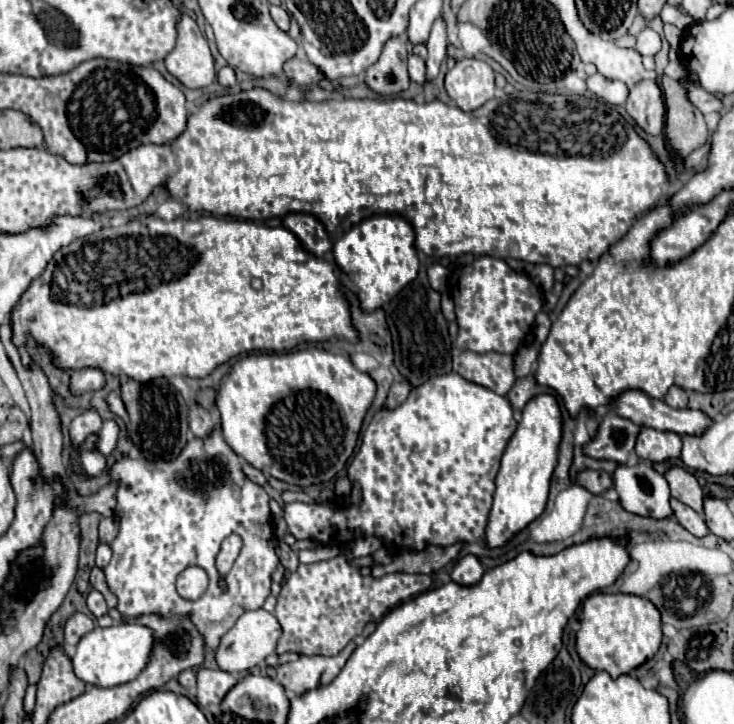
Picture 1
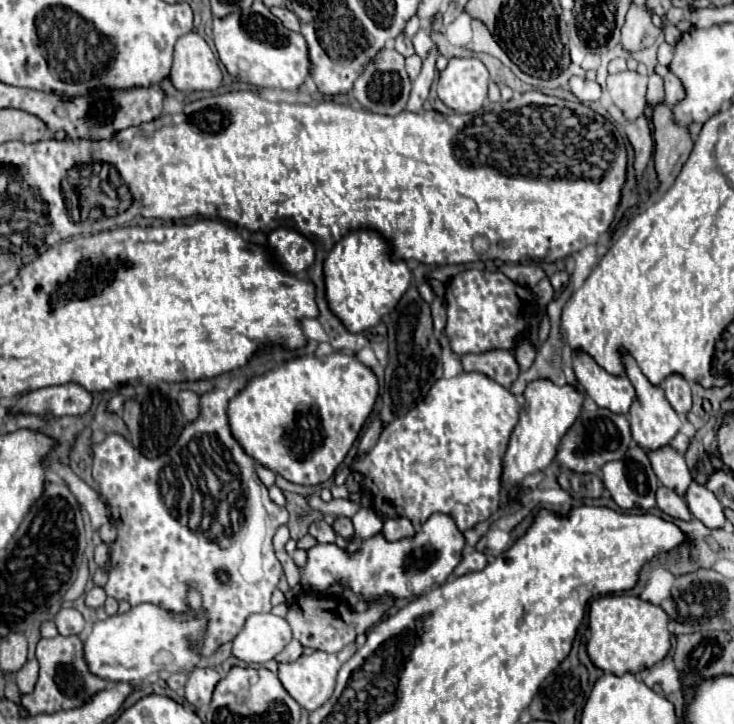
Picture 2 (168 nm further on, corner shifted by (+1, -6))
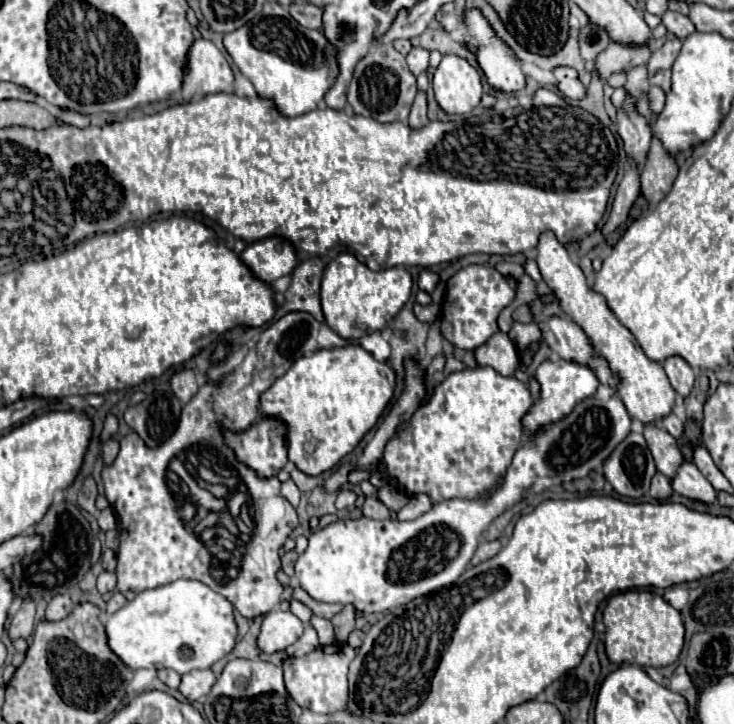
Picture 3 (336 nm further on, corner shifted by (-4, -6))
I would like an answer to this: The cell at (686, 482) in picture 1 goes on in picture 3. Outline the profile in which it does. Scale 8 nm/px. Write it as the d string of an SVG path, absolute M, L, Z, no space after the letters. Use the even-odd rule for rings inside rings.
M652 423L642 425L642 433L646 437L650 453L654 455L656 469L660 473L664 473L666 477L674 477L678 465L684 459L678 445L676 445L676 439L670 437L670 433L666 433L666 429L652 425Z

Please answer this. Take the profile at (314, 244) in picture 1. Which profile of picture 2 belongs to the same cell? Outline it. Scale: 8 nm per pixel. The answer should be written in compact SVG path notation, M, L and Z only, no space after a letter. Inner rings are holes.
M277 227L269 233L269 249L277 249L277 257L285 261L289 273L303 273L315 263L315 247L301 233L285 227Z

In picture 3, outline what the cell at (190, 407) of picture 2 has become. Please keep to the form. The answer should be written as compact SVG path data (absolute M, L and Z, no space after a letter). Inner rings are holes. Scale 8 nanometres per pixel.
M182 369L182 371L174 373L174 375L170 377L170 385L172 385L174 395L176 395L182 403L190 401L190 397L198 391L196 375L194 375L192 369Z

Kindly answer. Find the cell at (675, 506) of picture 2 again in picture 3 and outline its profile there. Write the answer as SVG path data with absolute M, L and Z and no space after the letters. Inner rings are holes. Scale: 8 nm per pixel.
M656 471L656 475L652 477L652 483L650 483L650 497L656 499L656 501L664 501L672 495L672 489L670 489L670 479L662 473Z

